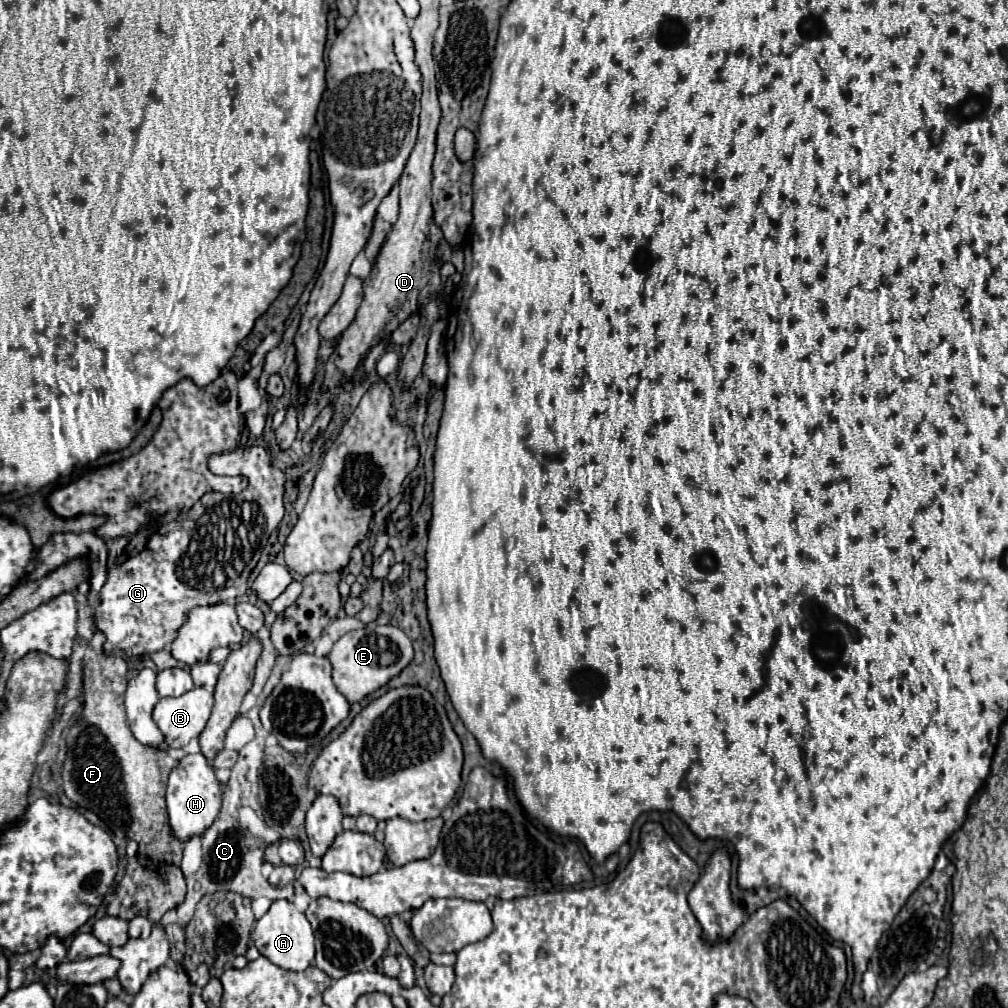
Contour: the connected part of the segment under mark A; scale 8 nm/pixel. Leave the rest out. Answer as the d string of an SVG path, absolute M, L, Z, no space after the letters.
M276 900L270 910L256 922L252 932L252 942L272 964L284 970L306 970L314 962L314 934L310 922L302 912L298 912L288 900Z

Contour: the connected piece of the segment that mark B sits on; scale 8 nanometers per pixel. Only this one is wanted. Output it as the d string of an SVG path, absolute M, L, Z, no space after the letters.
M202 686L176 698L160 698L154 706L154 722L164 732L170 748L182 748L200 736L210 716L214 698Z

